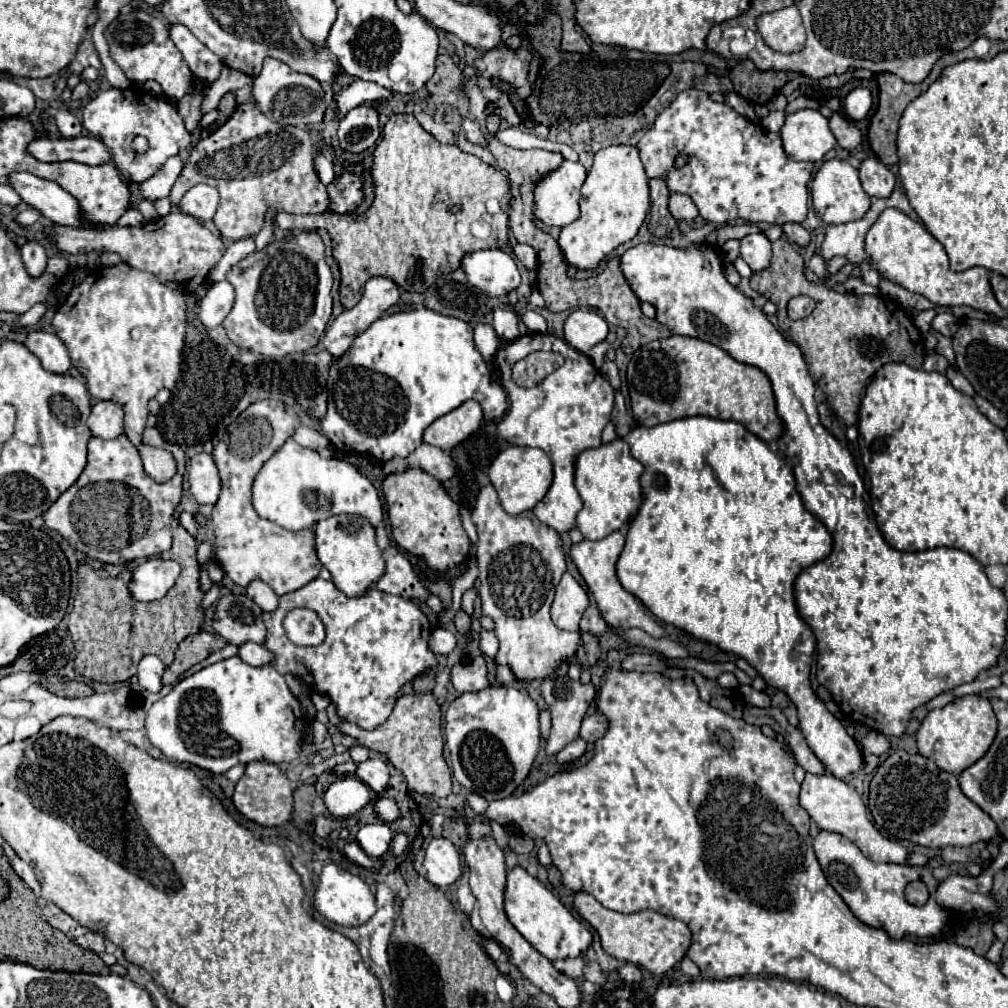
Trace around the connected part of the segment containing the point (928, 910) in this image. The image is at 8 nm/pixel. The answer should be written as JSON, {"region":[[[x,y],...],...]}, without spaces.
{"region":[[[821,831],[813,839],[813,847],[817,853],[817,859],[821,863],[821,869],[831,883],[831,887],[841,895],[841,899],[847,903],[847,907],[853,911],[853,915],[863,921],[865,925],[871,925],[875,929],[887,931],[887,935],[893,941],[899,941],[903,937],[915,935],[919,939],[937,937],[953,919],[951,909],[939,909],[935,901],[927,901],[923,907],[913,907],[905,901],[903,889],[909,881],[923,881],[929,889],[929,893],[935,893],[935,885],[939,881],[933,877],[929,867],[911,867],[911,865],[893,865],[893,863],[875,863],[867,859],[855,843],[851,843],[847,837],[839,833]]]}

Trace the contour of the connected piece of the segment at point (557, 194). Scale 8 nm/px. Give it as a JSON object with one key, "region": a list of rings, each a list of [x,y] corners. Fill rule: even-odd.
{"region":[[[563,161],[559,169],[539,177],[533,185],[535,219],[547,227],[565,227],[579,217],[579,189],[587,177],[581,163]]]}

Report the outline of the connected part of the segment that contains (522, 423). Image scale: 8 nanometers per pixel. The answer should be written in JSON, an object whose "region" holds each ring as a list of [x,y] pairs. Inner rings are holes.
{"region":[[[529,333],[511,343],[501,341],[495,363],[501,371],[501,383],[509,397],[509,411],[499,421],[497,431],[511,445],[539,447],[549,455],[549,459],[553,461],[555,479],[547,495],[533,509],[533,513],[543,525],[555,529],[557,533],[567,533],[575,527],[575,515],[581,509],[581,499],[575,489],[575,457],[583,449],[595,449],[595,445],[601,445],[601,431],[611,419],[615,391],[609,381],[593,367],[587,355],[571,349],[567,341],[555,335]],[[533,351],[561,353],[565,355],[565,363],[555,373],[545,377],[537,387],[525,389],[511,379],[511,369],[517,361]]]}

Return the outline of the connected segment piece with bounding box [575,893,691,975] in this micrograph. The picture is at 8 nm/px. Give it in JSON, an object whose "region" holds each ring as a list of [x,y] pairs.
{"region":[[[577,893],[575,907],[577,907],[579,915],[599,933],[601,947],[605,949],[605,953],[609,953],[621,961],[639,965],[653,975],[663,975],[669,969],[673,969],[687,955],[687,949],[691,945],[691,931],[683,921],[665,917],[651,909],[635,913],[635,915],[615,913],[615,911],[605,909],[589,893]]]}

